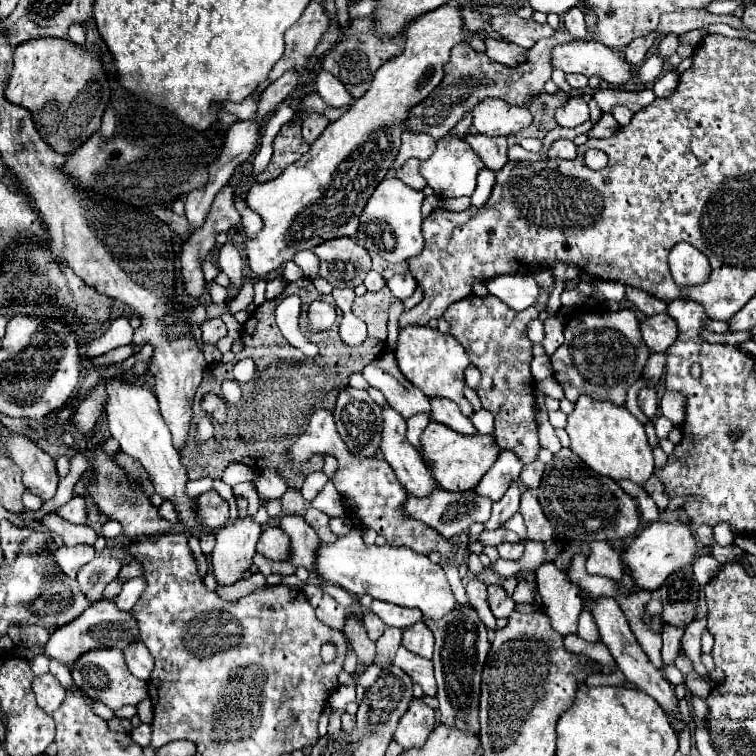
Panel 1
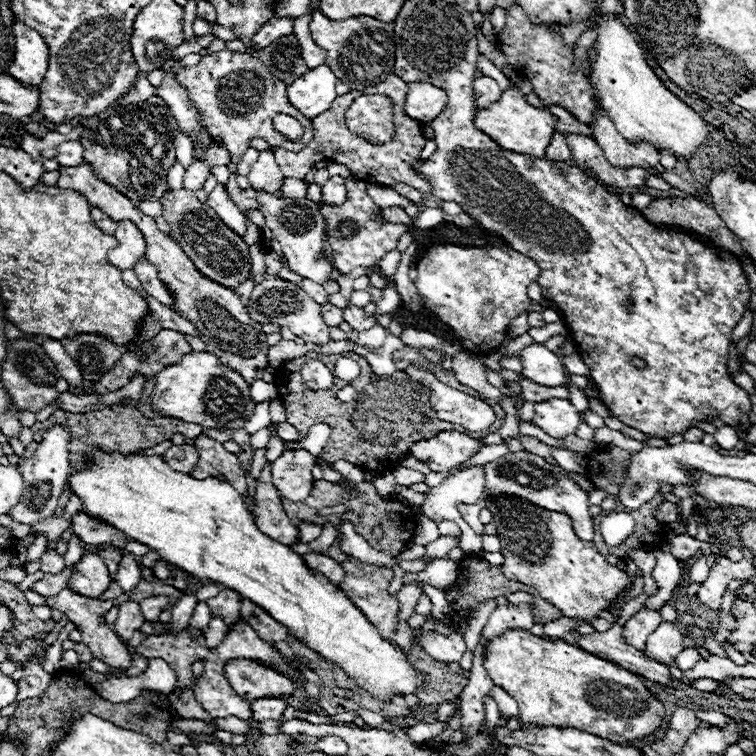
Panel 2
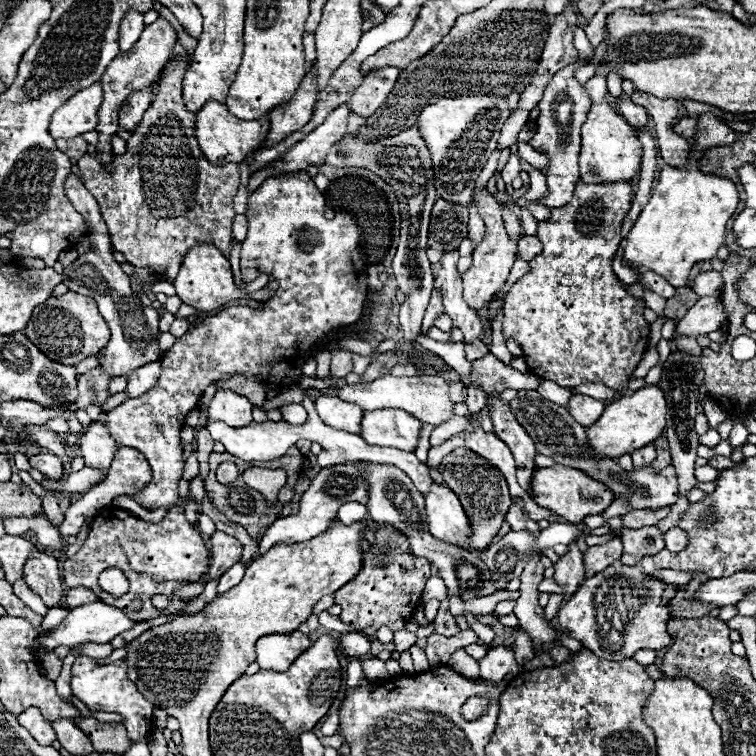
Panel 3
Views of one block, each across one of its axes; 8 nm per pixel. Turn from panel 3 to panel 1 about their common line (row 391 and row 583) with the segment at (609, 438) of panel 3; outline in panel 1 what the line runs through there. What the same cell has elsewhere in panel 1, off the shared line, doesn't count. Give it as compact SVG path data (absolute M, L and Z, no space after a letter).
M674 520L674 522L652 522L648 524L626 548L622 554L622 562L632 572L632 578L638 588L656 590L674 570L688 566L696 558L696 540L690 524Z

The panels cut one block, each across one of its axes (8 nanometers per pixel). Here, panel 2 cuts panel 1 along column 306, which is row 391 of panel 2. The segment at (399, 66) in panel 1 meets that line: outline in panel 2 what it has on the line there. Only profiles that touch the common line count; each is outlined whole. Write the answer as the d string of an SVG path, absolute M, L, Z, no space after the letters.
M190 352L180 362L164 366L156 376L156 384L150 396L152 410L158 416L178 418L182 422L200 424L202 428L244 428L246 420L254 412L254 402L250 398L250 386L244 378L224 366L210 352Z

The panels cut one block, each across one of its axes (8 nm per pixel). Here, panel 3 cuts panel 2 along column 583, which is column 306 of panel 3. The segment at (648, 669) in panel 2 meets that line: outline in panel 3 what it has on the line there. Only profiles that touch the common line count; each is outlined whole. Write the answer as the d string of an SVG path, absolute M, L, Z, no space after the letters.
M302 632L268 634L256 642L256 662L262 670L288 670L288 666L310 646L310 638Z

